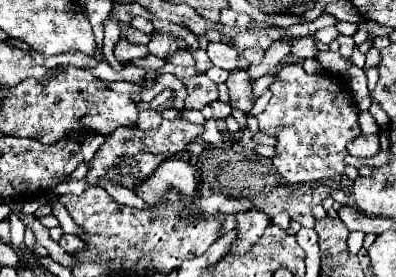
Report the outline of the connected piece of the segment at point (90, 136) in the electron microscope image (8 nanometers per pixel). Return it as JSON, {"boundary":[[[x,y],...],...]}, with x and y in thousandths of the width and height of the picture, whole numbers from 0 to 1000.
{"boundary":[[[222,480],[215,505],[205,516],[205,549],[212,581],[230,581],[235,560],[250,545],[250,531],[265,516],[270,491],[250,480]]]}

